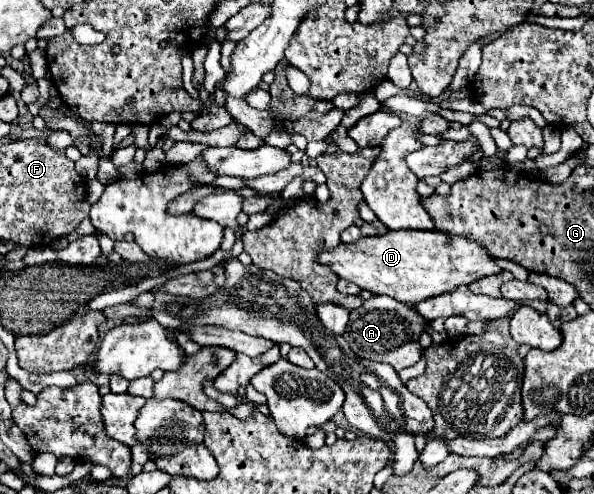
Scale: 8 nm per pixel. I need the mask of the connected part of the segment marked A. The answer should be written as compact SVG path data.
M376 295L368 299L362 309L350 313L350 323L344 333L344 339L348 341L350 349L370 361L390 363L396 371L402 371L410 365L416 365L420 359L420 343L418 337L422 333L422 325L426 321L404 303L398 303L396 299L390 299L386 295Z

